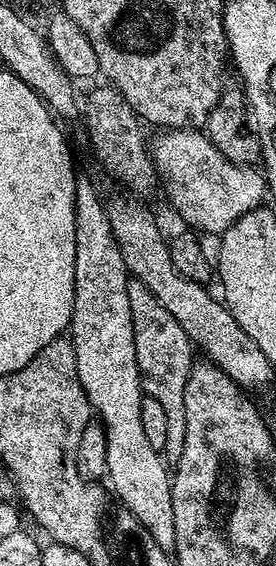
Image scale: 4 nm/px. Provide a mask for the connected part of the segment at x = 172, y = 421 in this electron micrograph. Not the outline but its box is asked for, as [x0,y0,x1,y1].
[127,277,194,467]

